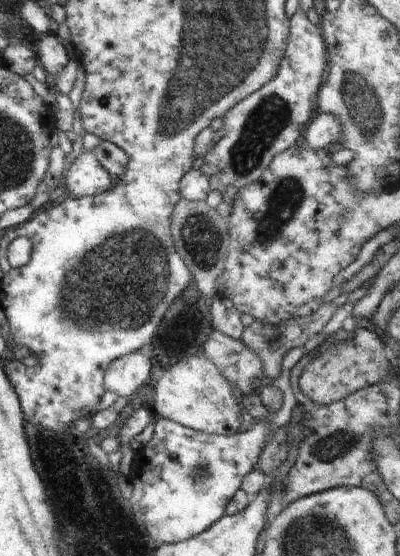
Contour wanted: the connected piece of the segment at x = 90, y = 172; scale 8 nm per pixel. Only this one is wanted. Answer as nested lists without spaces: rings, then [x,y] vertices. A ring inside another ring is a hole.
[[[88,150],[80,153],[67,167],[65,176],[66,188],[76,198],[89,198],[102,194],[113,185],[114,181],[111,174]]]

